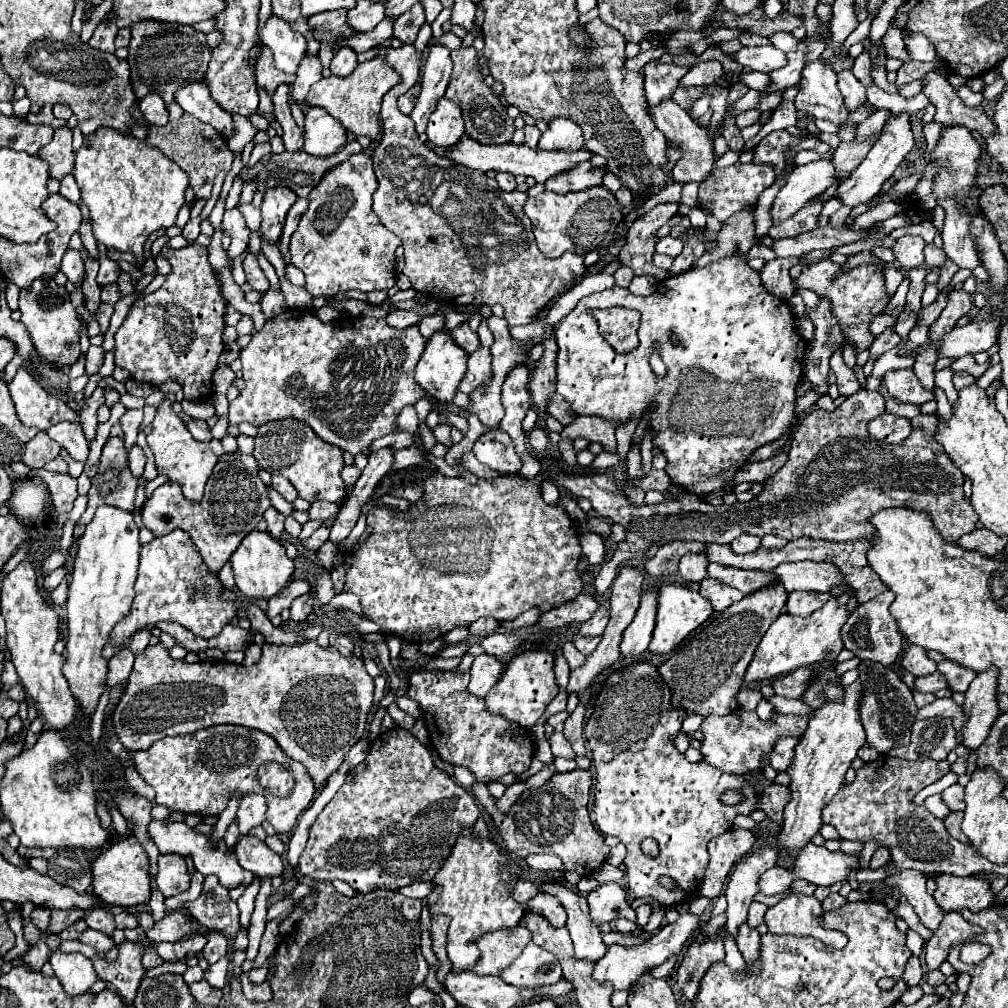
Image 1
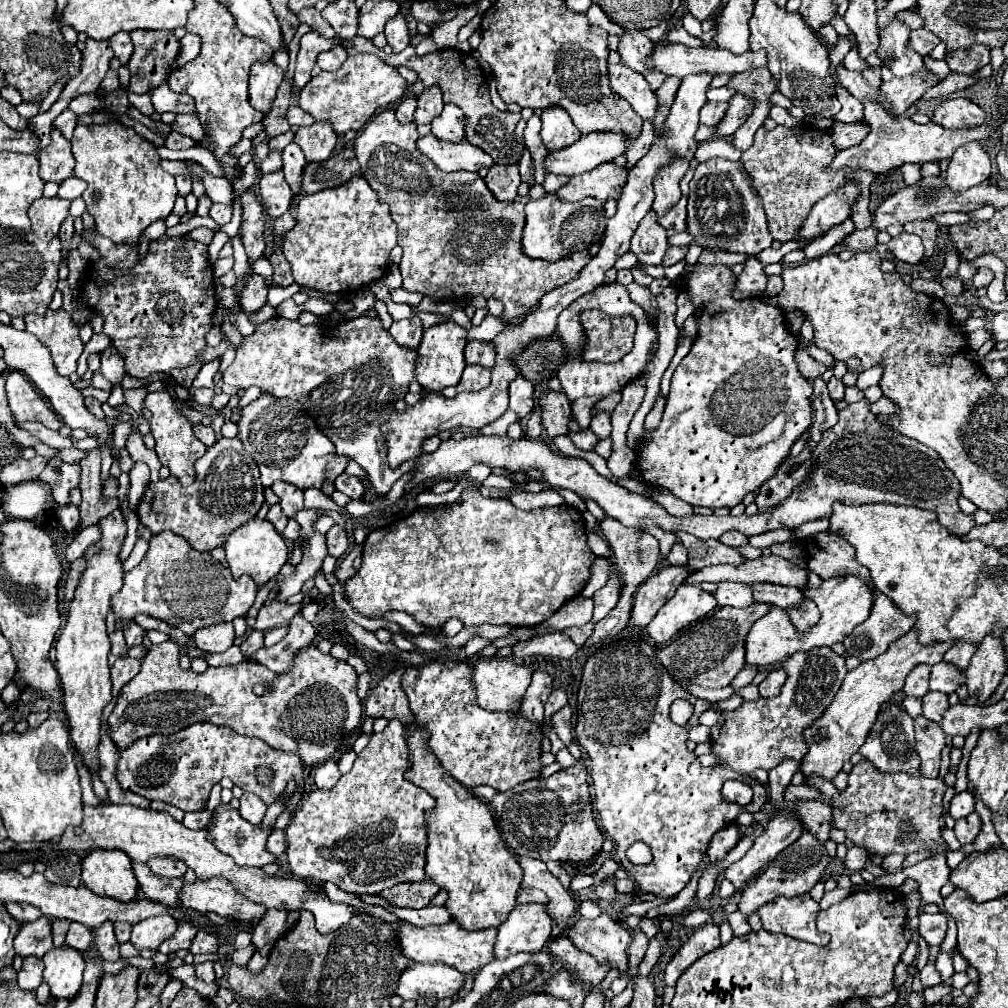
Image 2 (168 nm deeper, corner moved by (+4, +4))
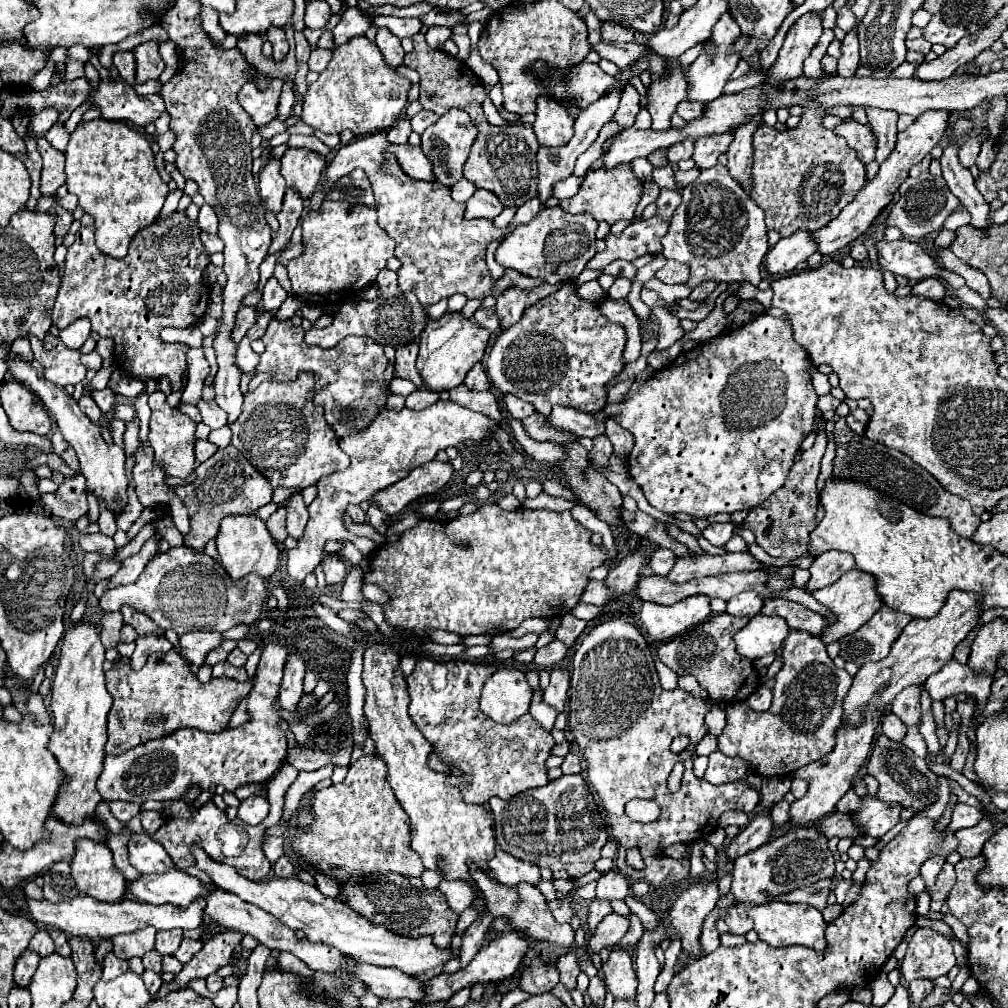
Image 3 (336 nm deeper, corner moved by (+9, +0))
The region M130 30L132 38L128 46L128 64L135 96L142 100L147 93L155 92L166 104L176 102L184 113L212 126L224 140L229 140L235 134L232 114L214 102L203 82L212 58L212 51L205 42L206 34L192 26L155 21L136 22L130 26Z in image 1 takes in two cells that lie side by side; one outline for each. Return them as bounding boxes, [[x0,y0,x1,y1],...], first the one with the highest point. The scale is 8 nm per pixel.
[[130,21,212,104],[174,81,235,140]]

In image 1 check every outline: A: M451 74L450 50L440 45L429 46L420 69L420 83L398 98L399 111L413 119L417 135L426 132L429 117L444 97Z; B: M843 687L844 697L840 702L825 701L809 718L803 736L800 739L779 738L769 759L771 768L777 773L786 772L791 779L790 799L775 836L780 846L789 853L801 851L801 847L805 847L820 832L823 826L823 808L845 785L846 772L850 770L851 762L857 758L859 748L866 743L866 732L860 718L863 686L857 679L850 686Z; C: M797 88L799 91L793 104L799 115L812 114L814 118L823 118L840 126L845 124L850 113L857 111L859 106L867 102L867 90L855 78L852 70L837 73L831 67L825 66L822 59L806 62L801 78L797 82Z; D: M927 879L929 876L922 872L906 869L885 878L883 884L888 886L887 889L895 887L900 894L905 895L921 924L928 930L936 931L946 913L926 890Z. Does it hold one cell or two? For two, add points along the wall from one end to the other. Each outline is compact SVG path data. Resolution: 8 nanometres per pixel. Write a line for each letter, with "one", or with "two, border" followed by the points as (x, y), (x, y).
A: two, border (420, 83), (420, 89), (410, 115)
B: two, border (798, 739), (793, 750), (791, 762), (786, 771)
C: two, border (838, 73), (837, 86), (846, 110), (849, 113)
D: one

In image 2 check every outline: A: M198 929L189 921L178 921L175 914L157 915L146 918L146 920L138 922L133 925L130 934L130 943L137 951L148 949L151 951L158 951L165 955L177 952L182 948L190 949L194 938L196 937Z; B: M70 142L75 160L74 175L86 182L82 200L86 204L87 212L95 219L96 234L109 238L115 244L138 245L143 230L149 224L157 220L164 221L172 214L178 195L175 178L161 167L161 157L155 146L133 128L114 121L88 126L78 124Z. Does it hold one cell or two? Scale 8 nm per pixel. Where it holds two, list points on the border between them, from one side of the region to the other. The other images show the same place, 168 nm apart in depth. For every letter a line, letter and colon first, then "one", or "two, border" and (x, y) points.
A: two, border (179, 922), (176, 930), (156, 950)
B: one

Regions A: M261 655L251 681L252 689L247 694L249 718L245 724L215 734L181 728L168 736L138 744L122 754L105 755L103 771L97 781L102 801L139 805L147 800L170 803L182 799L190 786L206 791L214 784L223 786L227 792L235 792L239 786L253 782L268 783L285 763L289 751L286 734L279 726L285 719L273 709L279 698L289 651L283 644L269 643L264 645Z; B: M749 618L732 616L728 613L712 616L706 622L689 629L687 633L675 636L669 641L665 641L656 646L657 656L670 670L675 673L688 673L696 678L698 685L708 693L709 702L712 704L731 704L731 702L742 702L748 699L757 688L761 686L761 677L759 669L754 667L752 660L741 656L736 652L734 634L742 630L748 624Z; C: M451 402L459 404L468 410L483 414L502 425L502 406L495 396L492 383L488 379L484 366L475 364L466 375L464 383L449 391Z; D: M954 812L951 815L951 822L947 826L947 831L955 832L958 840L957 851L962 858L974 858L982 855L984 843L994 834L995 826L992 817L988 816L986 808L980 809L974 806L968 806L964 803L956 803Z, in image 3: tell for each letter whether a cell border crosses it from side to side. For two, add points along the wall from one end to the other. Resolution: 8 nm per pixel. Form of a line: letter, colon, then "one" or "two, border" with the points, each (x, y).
A: one
B: one
C: two, border (462, 385), (474, 390), (492, 390)
D: two, border (987, 816), (982, 817), (974, 825), (960, 828), (955, 832)

